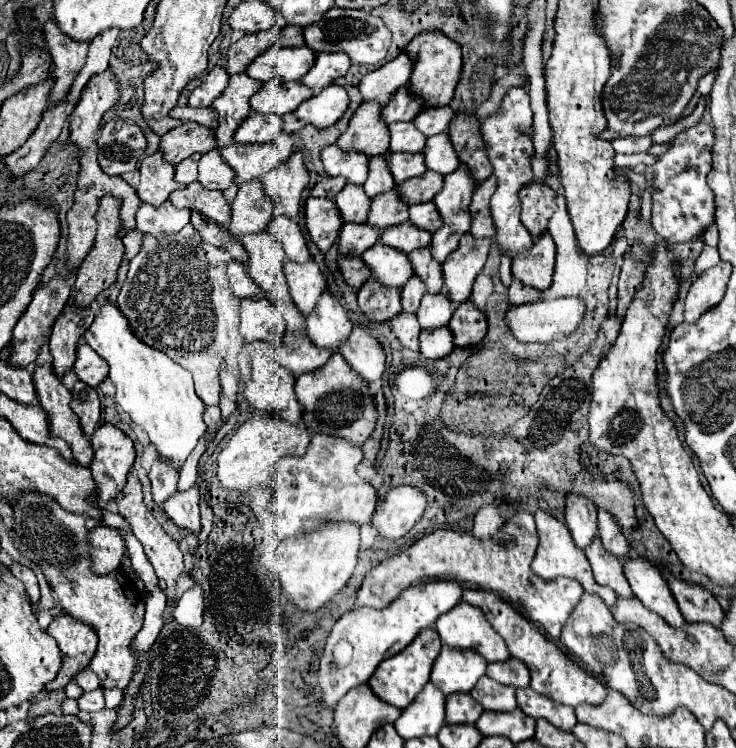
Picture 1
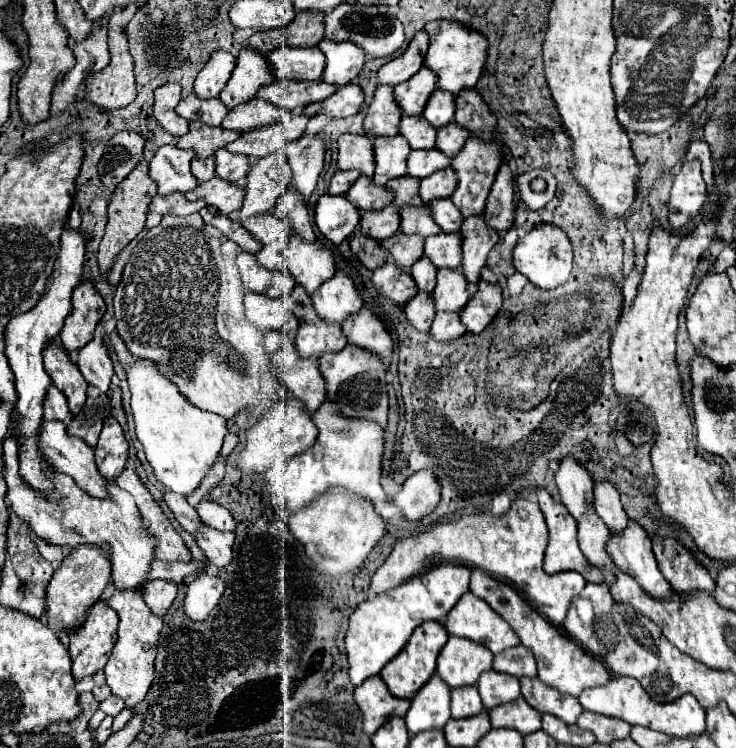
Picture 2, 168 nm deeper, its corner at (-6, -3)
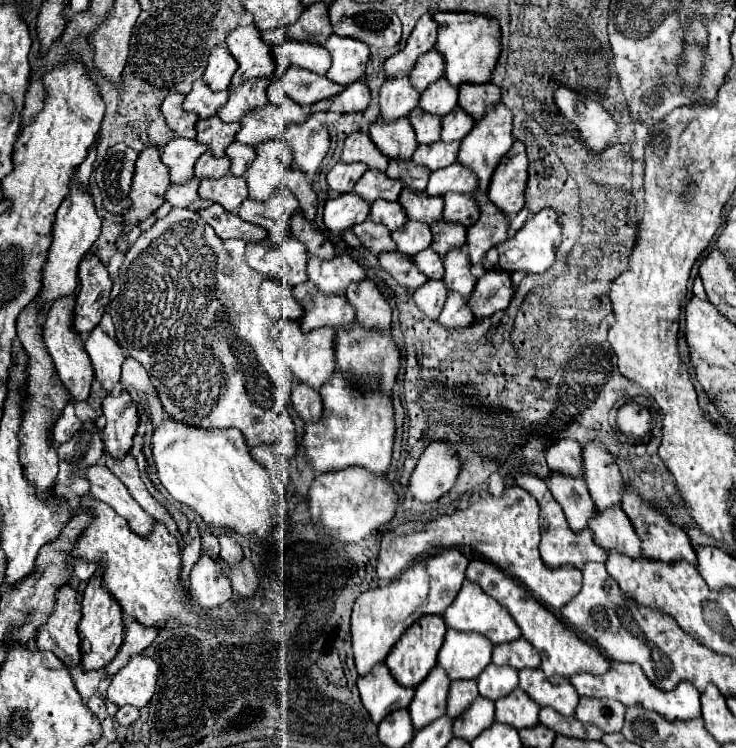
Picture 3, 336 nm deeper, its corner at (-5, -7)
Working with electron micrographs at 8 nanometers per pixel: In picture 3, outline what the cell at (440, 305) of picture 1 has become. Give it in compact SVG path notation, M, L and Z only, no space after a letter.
M453 249L449 251L449 255L445 255L443 259L445 265L445 287L447 291L457 291L463 299L469 299L473 287L475 287L475 279L471 275L471 263L469 257L465 255L463 249Z

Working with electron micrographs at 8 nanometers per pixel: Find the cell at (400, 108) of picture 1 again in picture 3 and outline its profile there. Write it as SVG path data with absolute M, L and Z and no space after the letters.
M431 49L421 59L417 59L413 71L409 73L409 81L419 93L423 93L431 83L443 77L443 67L445 65L443 65L441 55L437 55L437 51Z

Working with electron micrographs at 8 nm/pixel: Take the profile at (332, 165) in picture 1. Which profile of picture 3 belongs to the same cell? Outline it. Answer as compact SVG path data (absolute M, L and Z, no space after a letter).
M363 131L353 133L353 135L349 135L345 139L341 161L343 163L357 163L357 161L361 161L369 169L377 169L381 173L385 173L385 169L387 169L387 157L381 155L381 151L377 151L377 147L373 147L373 141Z

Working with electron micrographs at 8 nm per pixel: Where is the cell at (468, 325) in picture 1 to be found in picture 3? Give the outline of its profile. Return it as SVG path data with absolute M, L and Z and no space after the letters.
M489 271L477 281L477 285L469 297L469 307L475 315L475 319L485 319L485 317L493 315L495 311L507 309L511 295L513 295L511 275Z

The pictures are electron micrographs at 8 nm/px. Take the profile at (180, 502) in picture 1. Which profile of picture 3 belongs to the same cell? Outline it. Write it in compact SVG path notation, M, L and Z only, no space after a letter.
M217 557L217 563L219 567L225 571L227 579L231 581L231 587L235 591L235 595L239 597L251 597L259 585L259 579L257 579L257 573L253 569L253 565L247 561L247 559L241 559L241 563L237 567L227 567L227 563Z

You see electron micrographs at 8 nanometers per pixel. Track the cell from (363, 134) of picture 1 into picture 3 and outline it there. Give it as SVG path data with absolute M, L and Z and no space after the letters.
M397 75L387 79L379 91L383 121L397 121L409 115L409 111L415 109L417 103L419 103L419 93L411 87L407 75Z

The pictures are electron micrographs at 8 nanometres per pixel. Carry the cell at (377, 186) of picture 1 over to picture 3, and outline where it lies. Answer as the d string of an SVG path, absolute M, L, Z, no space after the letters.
M407 117L391 123L377 121L371 125L369 135L371 135L371 141L377 145L377 149L389 161L411 159L413 151L417 149L417 139L413 135L413 127Z

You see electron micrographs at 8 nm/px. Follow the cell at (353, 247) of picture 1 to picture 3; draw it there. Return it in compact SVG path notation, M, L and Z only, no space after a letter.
M379 199L379 201L375 201L371 205L369 219L373 223L381 223L381 225L389 227L389 231L395 231L407 221L407 215L405 215L405 211L403 211L403 207L399 203L391 203L391 201Z

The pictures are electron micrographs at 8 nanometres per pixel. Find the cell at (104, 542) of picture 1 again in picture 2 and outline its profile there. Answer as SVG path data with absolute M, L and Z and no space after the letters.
M78 547L72 551L54 573L52 581L46 587L46 613L48 625L58 633L68 633L72 627L78 629L86 617L90 607L100 599L106 585L110 583L110 567L106 567L106 551L98 551L98 547Z

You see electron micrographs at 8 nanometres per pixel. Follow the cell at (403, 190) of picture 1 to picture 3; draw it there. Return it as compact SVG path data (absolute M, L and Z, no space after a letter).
M453 163L445 169L439 169L439 171L433 171L431 177L429 177L429 185L425 189L427 195L445 195L449 191L455 191L455 193L473 193L475 191L475 175L461 167L459 163Z

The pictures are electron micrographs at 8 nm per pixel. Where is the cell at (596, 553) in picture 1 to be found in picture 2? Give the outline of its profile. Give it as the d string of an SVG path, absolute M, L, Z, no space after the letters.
M594 509L586 511L582 519L578 519L578 543L582 553L590 563L596 563L600 567L610 567L612 571L618 571L614 567L610 555L606 555L606 541L610 539L610 529L604 525L604 521L596 515Z

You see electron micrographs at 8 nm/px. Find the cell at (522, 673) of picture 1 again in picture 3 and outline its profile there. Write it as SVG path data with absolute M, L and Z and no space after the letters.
M519 637L513 643L505 643L505 645L497 645L493 649L493 663L495 665L509 665L517 671L521 669L537 669L539 667L539 653L531 647L529 641L525 641L523 637Z

